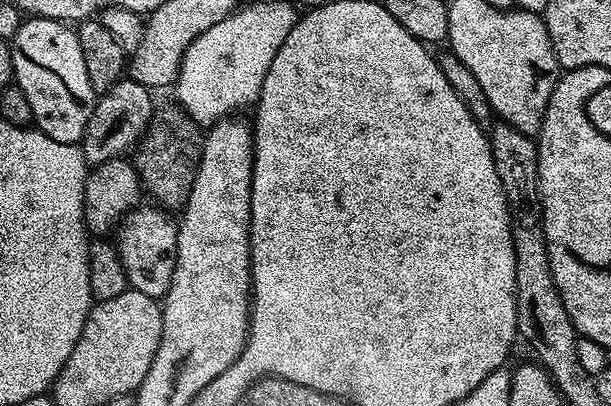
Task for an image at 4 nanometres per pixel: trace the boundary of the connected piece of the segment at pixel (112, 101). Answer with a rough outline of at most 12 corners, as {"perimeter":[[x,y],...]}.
{"perimeter":[[126,76],[95,101],[80,143],[87,167],[129,155],[156,113]]}

